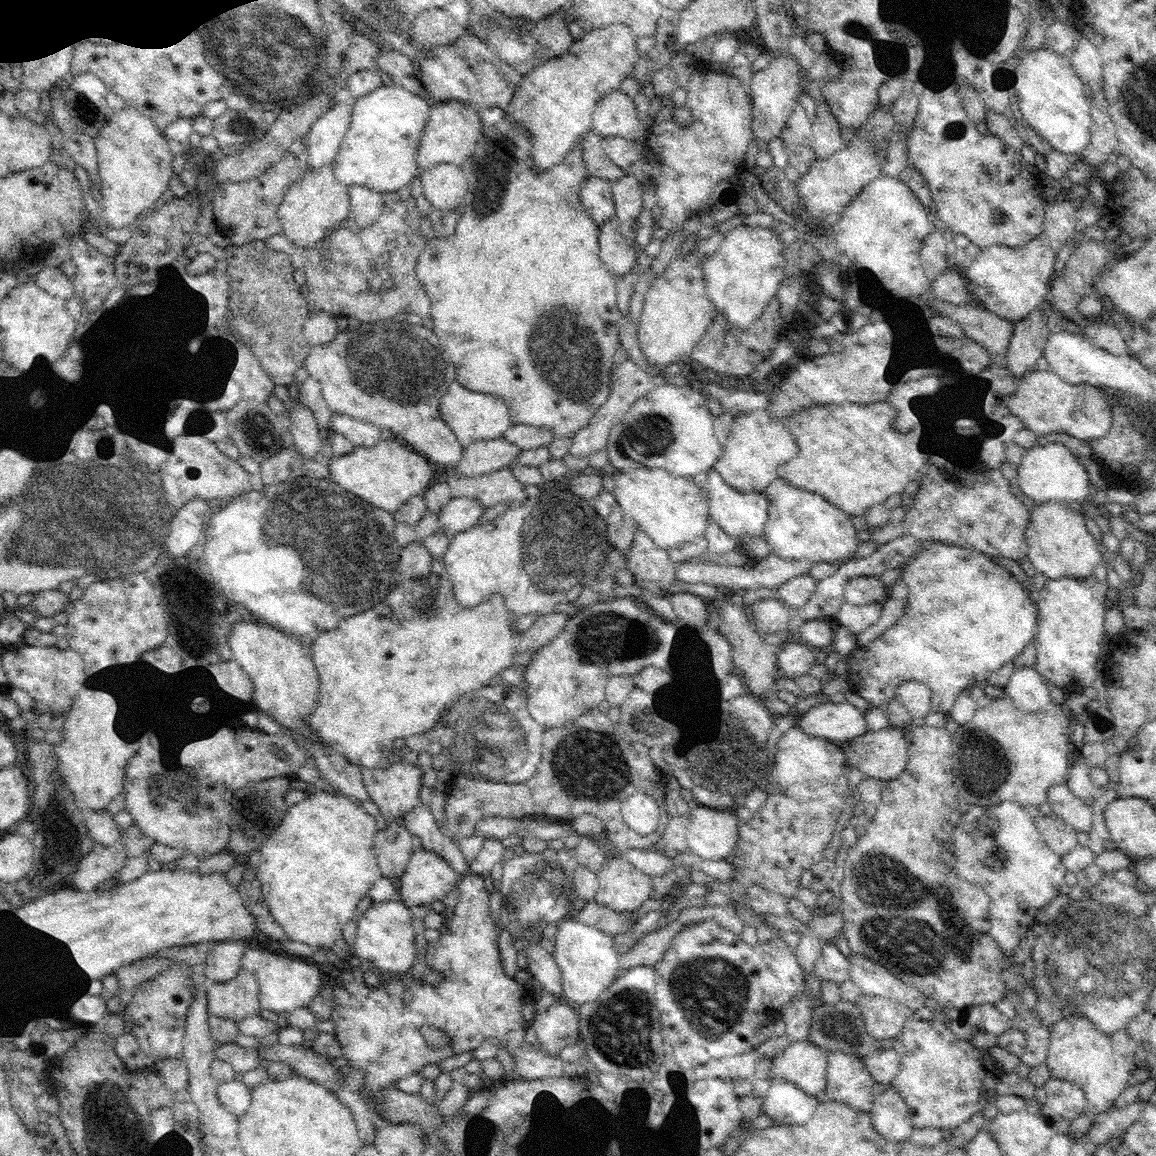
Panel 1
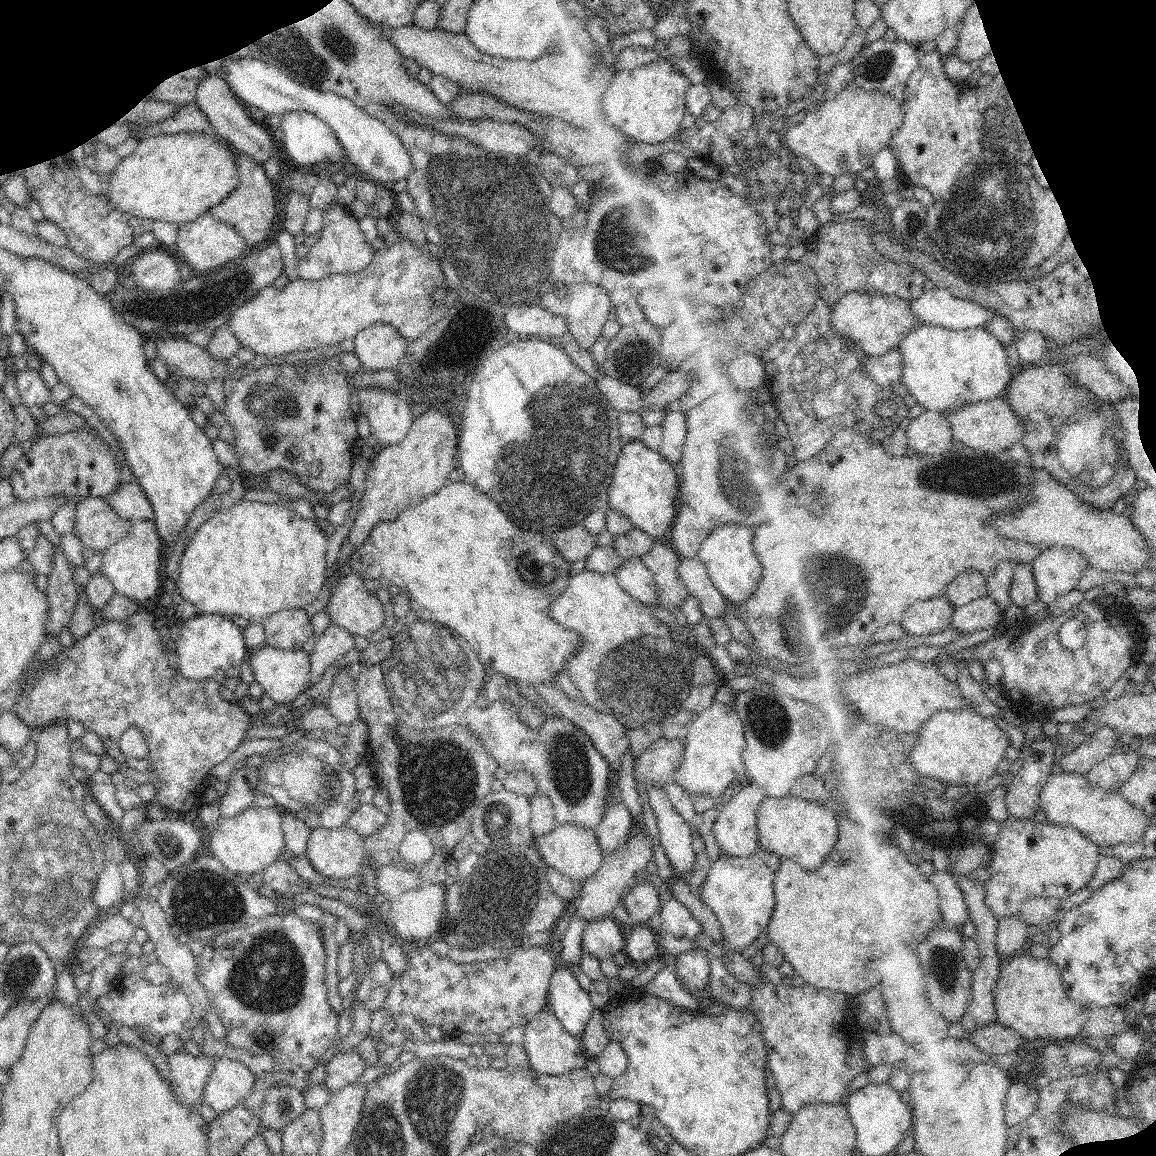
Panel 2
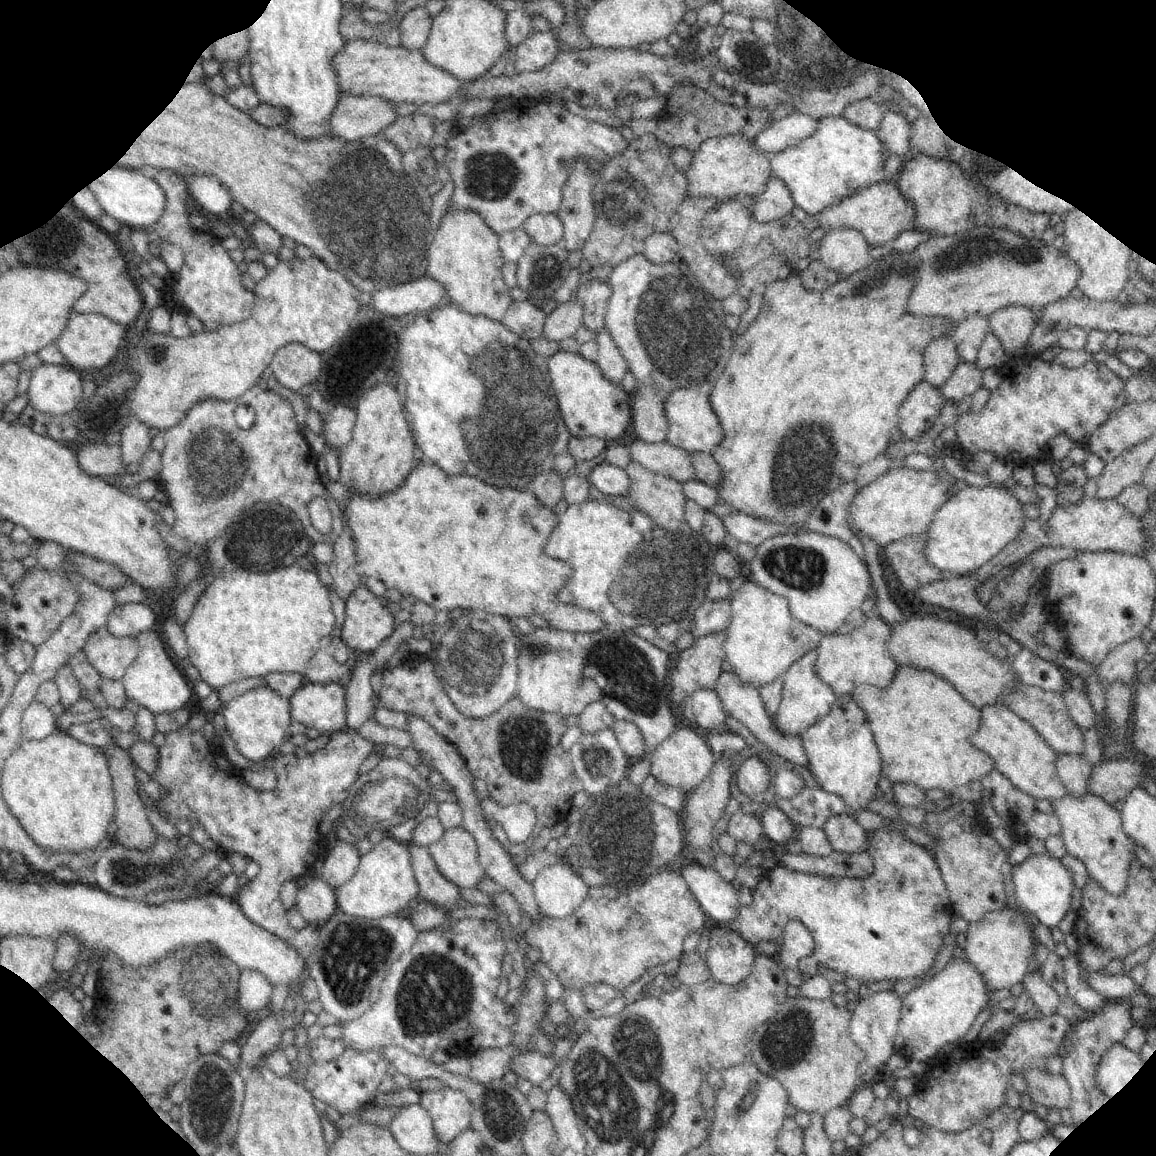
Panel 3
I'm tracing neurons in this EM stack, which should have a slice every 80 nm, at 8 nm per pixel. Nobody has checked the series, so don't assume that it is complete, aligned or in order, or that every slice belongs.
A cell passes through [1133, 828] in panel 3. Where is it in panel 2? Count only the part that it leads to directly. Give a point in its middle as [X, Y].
[983, 1093]

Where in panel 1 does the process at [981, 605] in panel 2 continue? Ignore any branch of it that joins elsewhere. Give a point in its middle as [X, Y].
[628, 190]

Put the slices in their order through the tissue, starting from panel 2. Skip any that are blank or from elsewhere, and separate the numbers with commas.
2, 1, 3

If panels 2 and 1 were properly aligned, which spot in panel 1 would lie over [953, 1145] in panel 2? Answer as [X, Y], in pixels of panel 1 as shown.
[1108, 410]

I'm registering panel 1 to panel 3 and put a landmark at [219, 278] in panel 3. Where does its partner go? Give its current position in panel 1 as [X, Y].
[39, 666]

